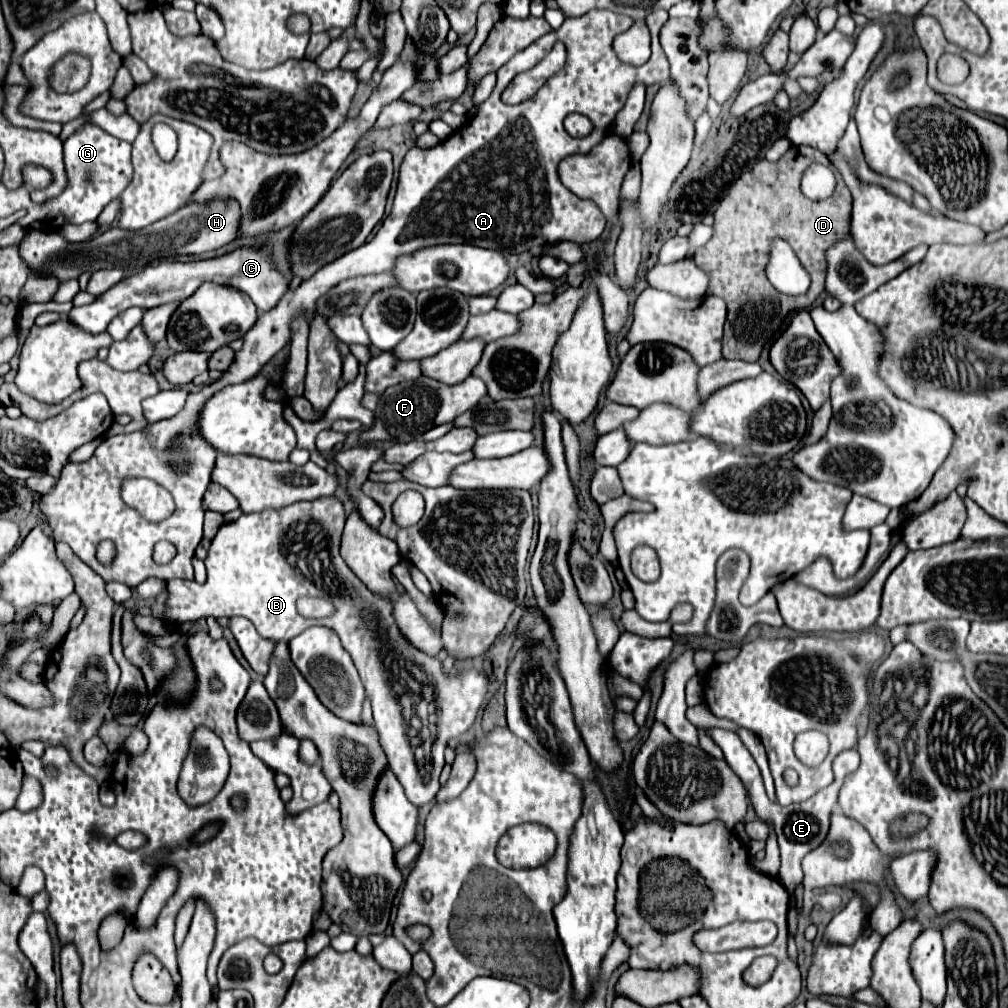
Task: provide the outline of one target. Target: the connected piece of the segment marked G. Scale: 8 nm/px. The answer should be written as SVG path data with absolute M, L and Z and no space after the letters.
M87 122L77 132L73 132L65 140L65 172L67 172L67 186L65 190L41 204L29 202L27 216L21 218L21 224L27 230L45 230L57 232L65 224L85 224L93 222L109 200L117 198L119 192L129 184L133 168L131 168L131 144L125 140L117 140L97 124Z

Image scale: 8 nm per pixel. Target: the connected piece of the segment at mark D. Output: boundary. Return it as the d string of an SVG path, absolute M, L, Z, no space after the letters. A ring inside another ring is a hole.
M791 146L789 152L779 162L771 164L767 160L761 160L751 170L745 170L742 176L731 182L729 194L719 202L717 210L713 213L713 226L715 226L713 238L705 246L701 246L693 256L697 266L701 266L701 270L705 270L709 274L709 280L711 280L709 292L717 294L727 304L727 322L725 322L725 336L723 336L723 342L725 342L723 358L737 358L737 360L757 362L763 348L767 344L771 344L775 338L779 338L787 330L787 326L791 324L793 314L811 308L811 304L825 290L825 276L827 276L825 252L831 246L835 246L837 242L841 242L849 234L851 194L849 194L847 186L843 184L841 176L837 174L835 192L827 200L813 202L813 200L805 198L803 192L801 192L801 176L813 162L823 164L823 166L831 166L827 156L821 154L819 150L813 150L809 146ZM775 238L787 240L789 246L793 248L793 252L797 254L799 262L803 264L803 268L809 272L811 288L809 288L809 292L805 296L779 294L771 286L771 282L767 280L765 268L767 268L767 262L769 262L771 242Z

